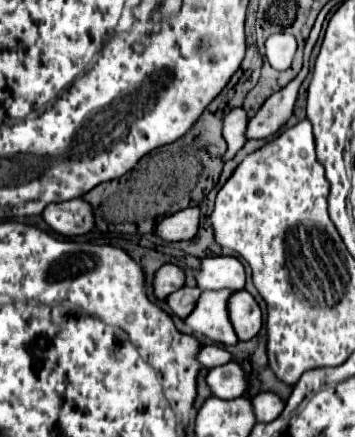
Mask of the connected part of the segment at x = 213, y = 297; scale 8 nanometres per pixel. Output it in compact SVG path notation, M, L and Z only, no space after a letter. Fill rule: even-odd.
M202 292L192 314L184 320L196 334L210 338L222 346L234 346L238 342L234 328L228 320L226 302L232 292Z

